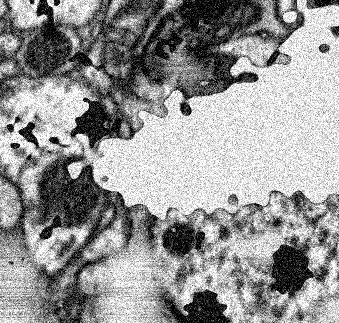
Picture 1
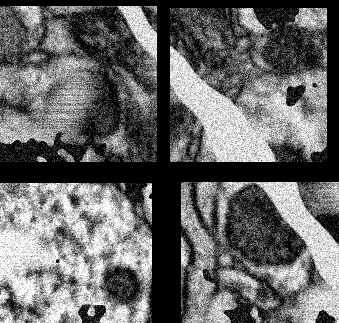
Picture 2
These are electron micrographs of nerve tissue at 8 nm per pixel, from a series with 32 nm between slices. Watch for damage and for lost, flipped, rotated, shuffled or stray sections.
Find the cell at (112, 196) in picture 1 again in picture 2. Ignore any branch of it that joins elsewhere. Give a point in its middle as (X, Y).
(205, 192)

